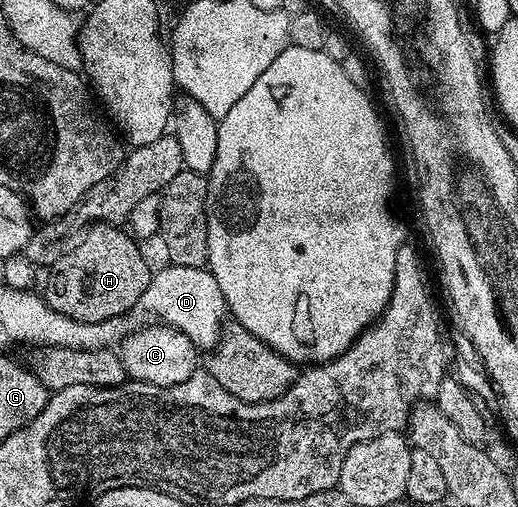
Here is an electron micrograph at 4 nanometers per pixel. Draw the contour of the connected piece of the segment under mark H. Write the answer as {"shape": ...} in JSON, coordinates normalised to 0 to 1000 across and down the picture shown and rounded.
{"shape":[[[201,438],[164,450],[151,475],[120,501],[95,536],[97,552],[85,572],[89,598],[108,609],[108,617],[164,637],[208,633],[208,625],[253,613],[278,570],[286,570],[293,540],[293,527],[282,521],[259,465],[234,446]]]}

